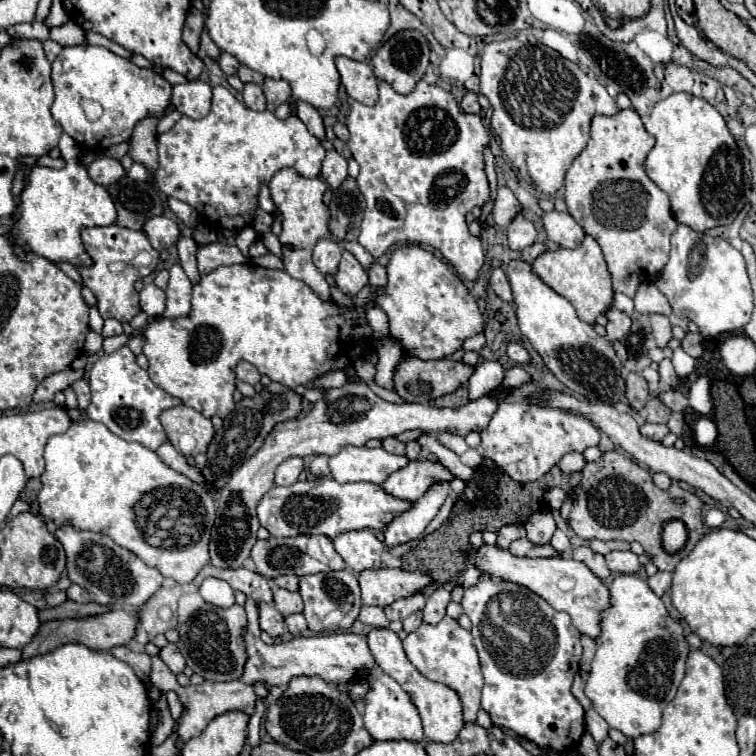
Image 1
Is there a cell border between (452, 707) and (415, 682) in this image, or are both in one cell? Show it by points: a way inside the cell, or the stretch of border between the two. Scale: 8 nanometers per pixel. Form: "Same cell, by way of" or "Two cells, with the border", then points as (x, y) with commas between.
Same cell, by way of (450, 709)

